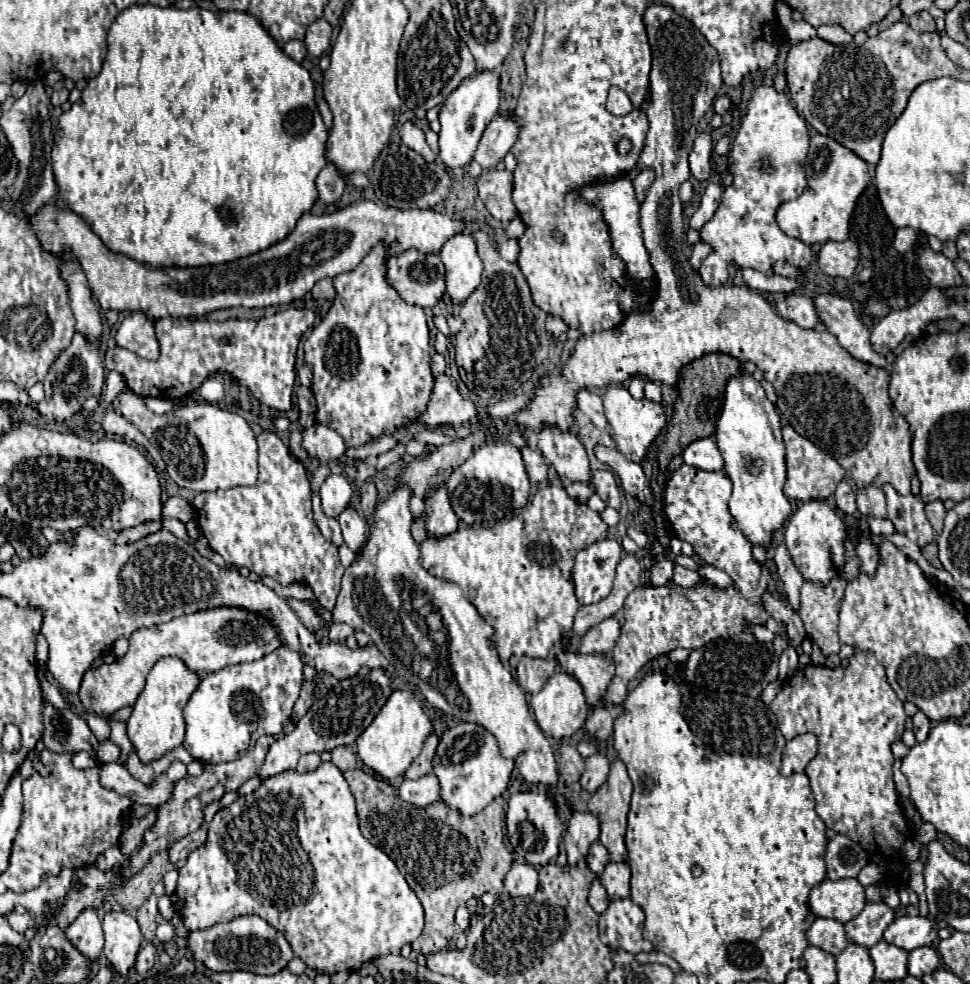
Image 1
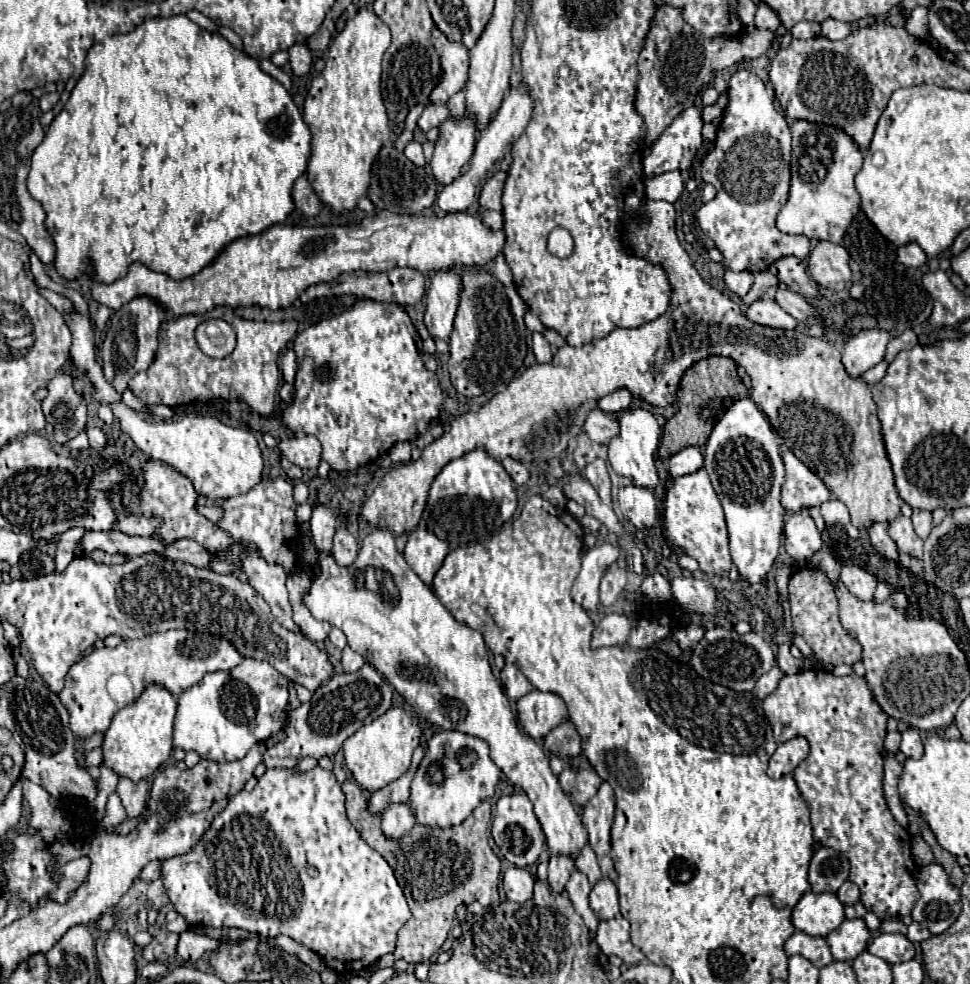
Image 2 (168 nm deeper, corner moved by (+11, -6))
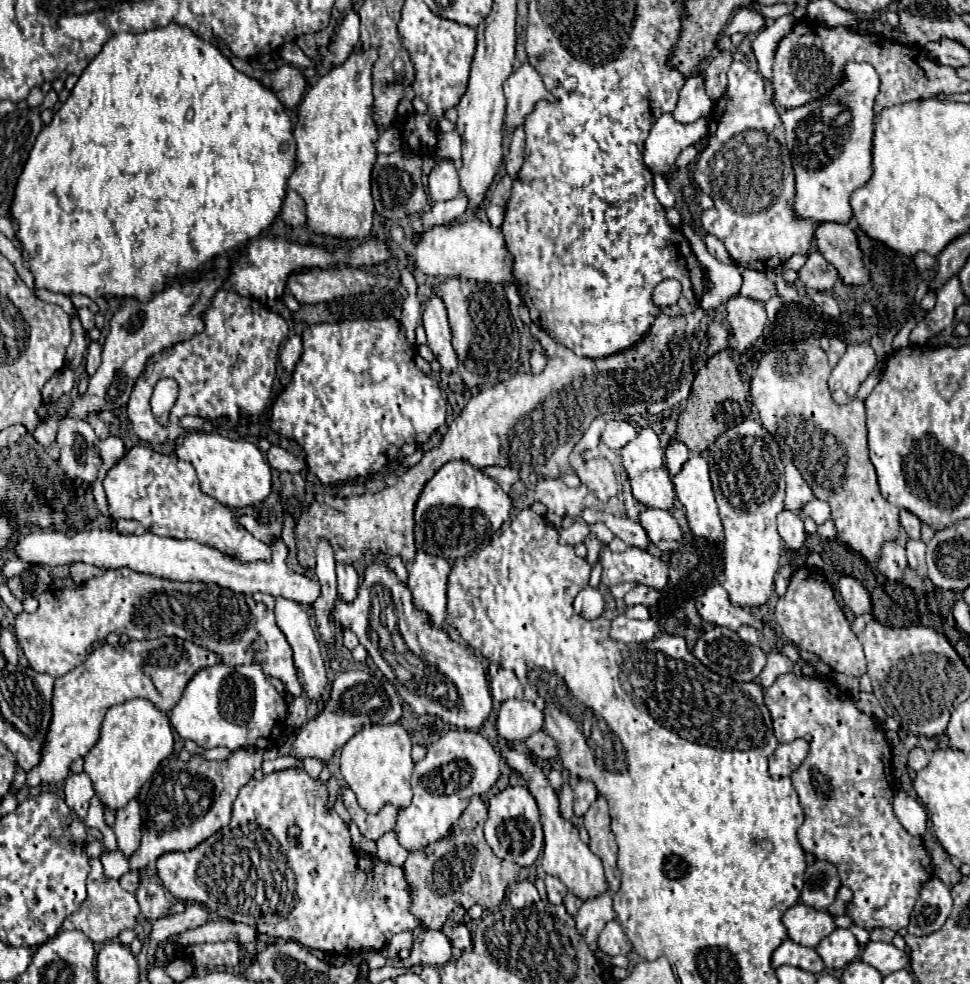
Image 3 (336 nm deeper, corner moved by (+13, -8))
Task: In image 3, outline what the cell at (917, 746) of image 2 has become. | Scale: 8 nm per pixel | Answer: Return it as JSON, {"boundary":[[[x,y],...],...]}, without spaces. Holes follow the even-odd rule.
{"boundary":[[[914,747],[914,749],[908,753],[908,767],[914,769],[914,771],[924,769],[924,767],[928,765],[928,761],[930,761],[928,753],[926,753],[924,749],[920,749],[920,747]]]}

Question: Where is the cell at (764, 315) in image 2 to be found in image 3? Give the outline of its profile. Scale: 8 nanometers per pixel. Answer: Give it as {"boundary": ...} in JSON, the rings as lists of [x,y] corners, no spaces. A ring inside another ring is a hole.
{"boundary":[[[738,295],[726,303],[726,311],[732,325],[732,335],[736,339],[736,351],[742,355],[746,353],[750,343],[754,343],[762,335],[762,329],[766,327],[768,319],[764,303]]]}

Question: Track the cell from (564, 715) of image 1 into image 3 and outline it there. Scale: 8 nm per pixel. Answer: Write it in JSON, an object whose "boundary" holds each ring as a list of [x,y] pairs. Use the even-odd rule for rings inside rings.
{"boundary":[[[508,699],[502,703],[496,731],[506,741],[526,741],[544,725],[544,713],[526,699]]]}

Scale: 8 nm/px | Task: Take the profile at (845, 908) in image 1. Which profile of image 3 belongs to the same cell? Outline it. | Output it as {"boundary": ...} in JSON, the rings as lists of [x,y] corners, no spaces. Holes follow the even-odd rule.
{"boundary":[[[798,901],[784,913],[782,923],[786,925],[788,937],[792,941],[808,947],[816,947],[836,929],[834,917],[828,911],[818,911],[814,907],[804,905],[802,901]]]}

